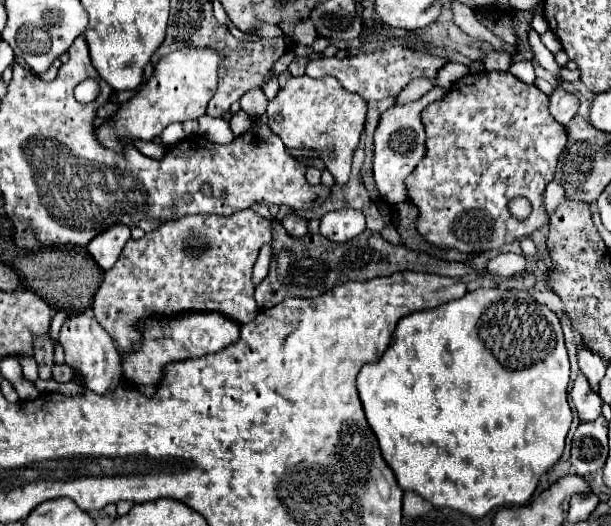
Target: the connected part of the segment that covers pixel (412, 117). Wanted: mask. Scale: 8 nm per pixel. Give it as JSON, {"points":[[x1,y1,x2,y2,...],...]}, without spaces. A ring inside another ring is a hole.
{"points":[[433,88,427,92,423,98,407,104,393,104,387,108,381,118,379,126,375,130,375,160,373,160,373,174,375,174,375,184,379,194,389,202,389,204,401,204,409,200,409,192,405,186,405,178,415,170,415,166,421,162,425,156,425,128,421,122,421,110,437,102,439,98,445,96,447,90,443,88]]}

